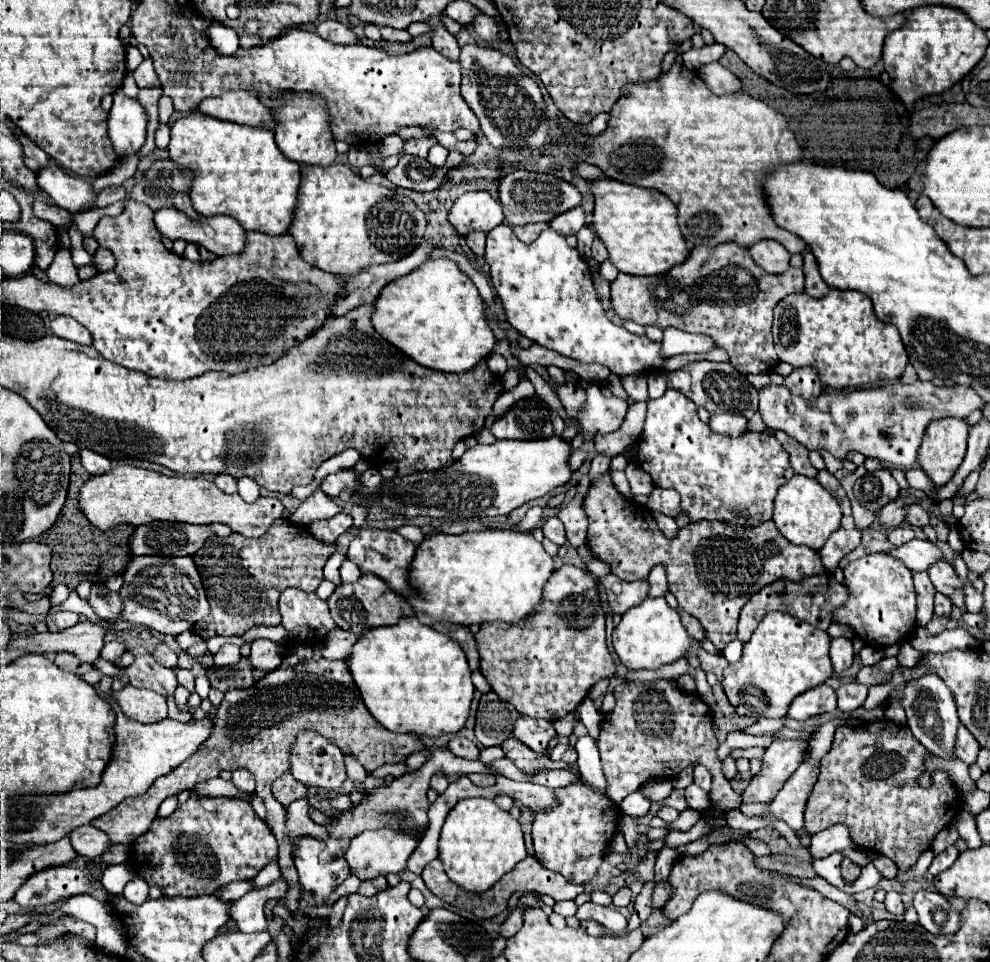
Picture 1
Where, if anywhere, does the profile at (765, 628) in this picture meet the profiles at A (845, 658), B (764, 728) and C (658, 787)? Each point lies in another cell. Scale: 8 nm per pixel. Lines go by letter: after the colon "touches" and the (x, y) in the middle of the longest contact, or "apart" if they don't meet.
A: touches (829, 656)
B: touches (770, 718)
C: apart

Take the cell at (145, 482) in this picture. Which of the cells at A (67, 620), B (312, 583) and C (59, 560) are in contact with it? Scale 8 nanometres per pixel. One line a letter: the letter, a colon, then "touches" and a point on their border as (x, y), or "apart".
A: apart
B: touches (261, 535)
C: touches (87, 517)

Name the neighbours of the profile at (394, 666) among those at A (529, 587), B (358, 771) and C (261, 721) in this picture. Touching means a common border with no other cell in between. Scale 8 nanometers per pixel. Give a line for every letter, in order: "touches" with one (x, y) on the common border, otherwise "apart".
A: touches (422, 622)
B: apart
C: touches (367, 708)

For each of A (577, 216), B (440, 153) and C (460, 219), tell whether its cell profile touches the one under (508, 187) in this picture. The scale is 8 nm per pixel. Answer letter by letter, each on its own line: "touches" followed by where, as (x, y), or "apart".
A: touches (564, 212)
B: apart
C: touches (502, 211)

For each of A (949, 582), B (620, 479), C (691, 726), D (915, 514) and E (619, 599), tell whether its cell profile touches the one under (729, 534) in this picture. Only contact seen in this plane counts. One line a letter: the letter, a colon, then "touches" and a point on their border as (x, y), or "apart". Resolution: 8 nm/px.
A: apart
B: touches (616, 488)
C: apart
D: apart
E: touches (633, 581)

